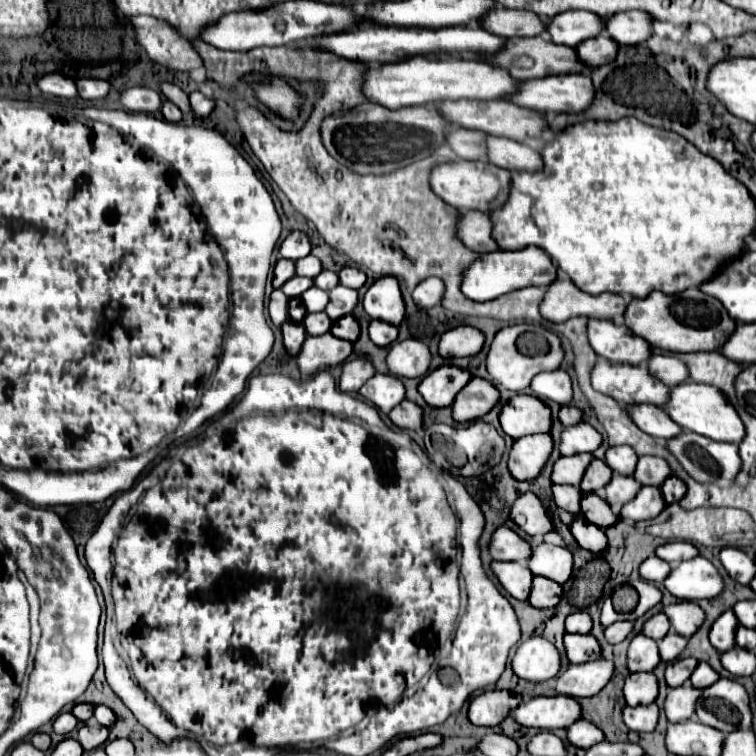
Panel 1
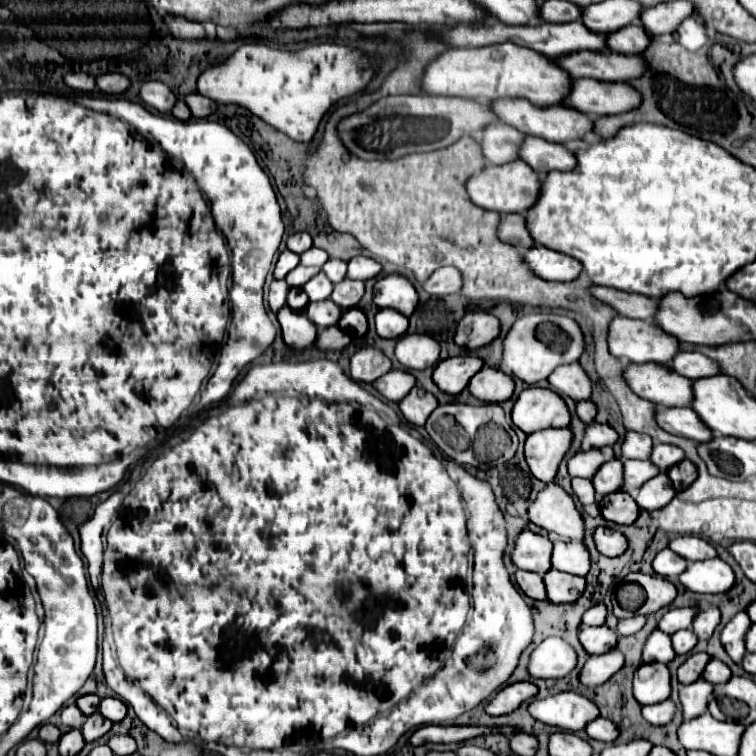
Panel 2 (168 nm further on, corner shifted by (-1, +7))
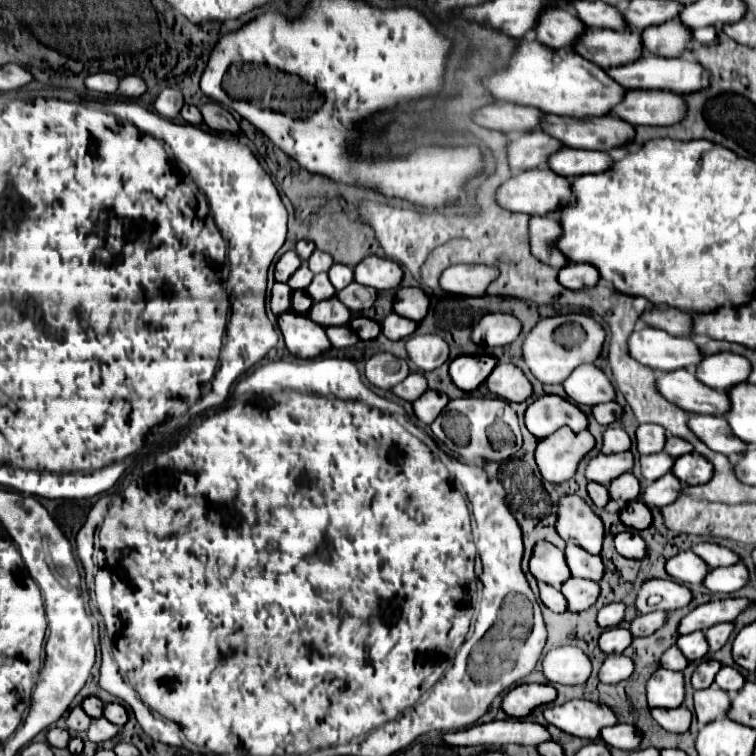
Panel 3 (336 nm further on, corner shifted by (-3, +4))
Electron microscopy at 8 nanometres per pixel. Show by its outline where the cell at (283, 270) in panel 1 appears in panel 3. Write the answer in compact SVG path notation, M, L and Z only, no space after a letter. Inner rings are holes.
M288 250L282 254L282 258L276 262L276 282L286 282L298 268L302 266L302 260L298 258L298 254L294 250Z

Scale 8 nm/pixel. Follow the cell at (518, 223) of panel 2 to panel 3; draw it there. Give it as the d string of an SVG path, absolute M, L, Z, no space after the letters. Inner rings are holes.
M556 214L532 216L528 222L528 238L530 238L532 254L540 262L544 262L556 270L562 268L564 264L568 264L568 260L554 246L558 234L560 234L560 224L556 224Z

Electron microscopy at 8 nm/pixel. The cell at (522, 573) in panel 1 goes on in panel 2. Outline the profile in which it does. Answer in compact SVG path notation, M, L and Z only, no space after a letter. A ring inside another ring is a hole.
M516 571L516 581L520 585L520 589L532 597L532 599L538 599L538 601L544 601L548 599L546 597L546 585L542 581L542 577L538 573L530 573L530 571Z

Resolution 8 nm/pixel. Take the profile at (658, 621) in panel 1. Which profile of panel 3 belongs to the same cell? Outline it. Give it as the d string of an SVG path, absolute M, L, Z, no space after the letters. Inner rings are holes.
M726 598L726 600L710 600L680 620L678 634L692 634L696 630L708 630L716 622L732 622L740 610L748 606L746 600Z

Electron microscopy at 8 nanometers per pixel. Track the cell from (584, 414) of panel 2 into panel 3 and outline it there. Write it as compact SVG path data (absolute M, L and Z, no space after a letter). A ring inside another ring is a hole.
M606 402L606 404L592 406L592 414L594 414L596 422L604 424L604 426L608 426L608 424L612 424L616 420L614 410L616 410L616 402Z

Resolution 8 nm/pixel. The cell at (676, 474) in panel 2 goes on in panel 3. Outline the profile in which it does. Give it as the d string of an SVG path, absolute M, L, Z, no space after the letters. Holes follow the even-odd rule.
M690 452L676 460L672 474L684 484L696 486L696 484L704 484L712 478L712 464L708 464L708 460L704 460L704 456L696 456L696 452Z

